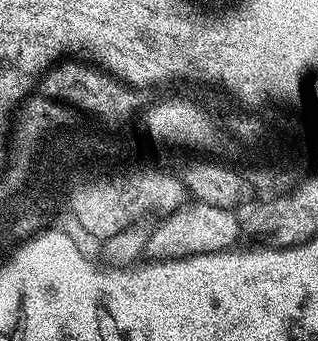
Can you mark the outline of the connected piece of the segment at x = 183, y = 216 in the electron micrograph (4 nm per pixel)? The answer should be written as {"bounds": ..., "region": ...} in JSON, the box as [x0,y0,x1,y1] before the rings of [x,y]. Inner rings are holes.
{"bounds":[145,200,243,260],"region":[[[196,200],[174,210],[157,227],[152,227],[145,245],[145,254],[153,260],[171,258],[190,258],[193,254],[210,254],[216,250],[228,250],[240,234],[243,234],[243,222],[232,209],[212,207]]]}

